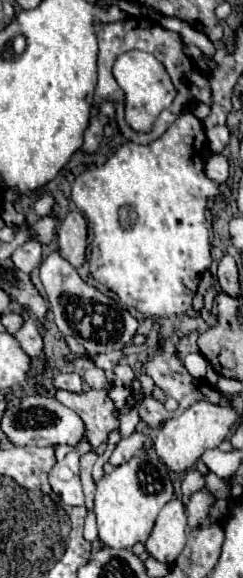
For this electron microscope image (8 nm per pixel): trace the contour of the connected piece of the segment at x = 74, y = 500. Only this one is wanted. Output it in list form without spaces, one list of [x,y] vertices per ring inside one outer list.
[[[80,440],[68,454],[64,460],[56,462],[54,468],[48,474],[48,482],[52,486],[52,490],[60,496],[62,504],[68,506],[82,506],[84,504],[84,494],[82,494],[82,484],[78,478],[78,462],[80,456],[84,456],[86,452],[92,452],[92,444],[88,440]]]

